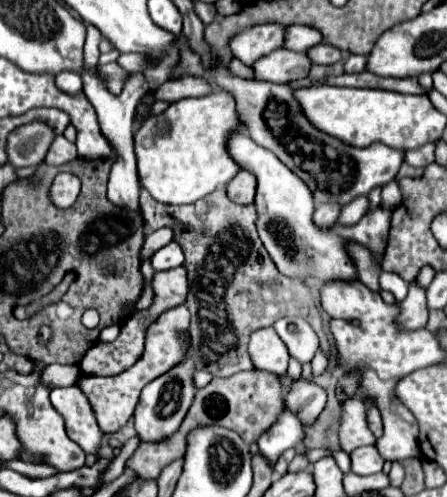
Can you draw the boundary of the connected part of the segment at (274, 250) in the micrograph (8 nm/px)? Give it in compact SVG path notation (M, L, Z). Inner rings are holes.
M234 132L228 142L228 150L236 162L246 170L252 170L252 174L258 180L258 192L256 192L256 210L258 210L258 234L268 250L274 266L278 268L280 274L300 280L304 284L312 282L316 286L322 286L326 282L342 280L342 282L354 282L358 280L358 270L352 260L352 256L346 250L346 244L358 242L364 244L372 254L374 260L380 264L386 252L388 238L378 238L388 234L388 218L390 210L384 208L374 208L362 220L354 226L340 226L334 224L330 228L318 228L312 220L316 202L310 192L310 188L288 168L284 166L270 150L260 148L248 134L244 132Z

